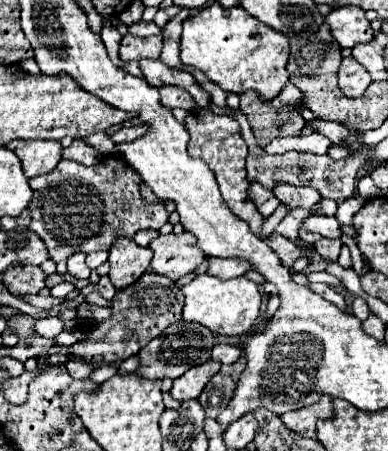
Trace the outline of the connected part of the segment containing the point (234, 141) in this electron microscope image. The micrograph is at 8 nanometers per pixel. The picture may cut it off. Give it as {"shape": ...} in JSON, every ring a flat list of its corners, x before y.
{"shape":[[195,108,189,112,185,128,191,136,189,140,189,154,191,156,199,156,215,174,217,184,221,188,223,200,227,202,227,206,231,208,231,212,235,216,239,216,241,220,249,222,251,230,261,236,263,230,263,216,259,214,257,206,251,202,247,190,249,190,249,180,245,174,245,158,247,158,247,146,239,134,239,124,237,120,233,120,231,116,217,116,205,108]]}

